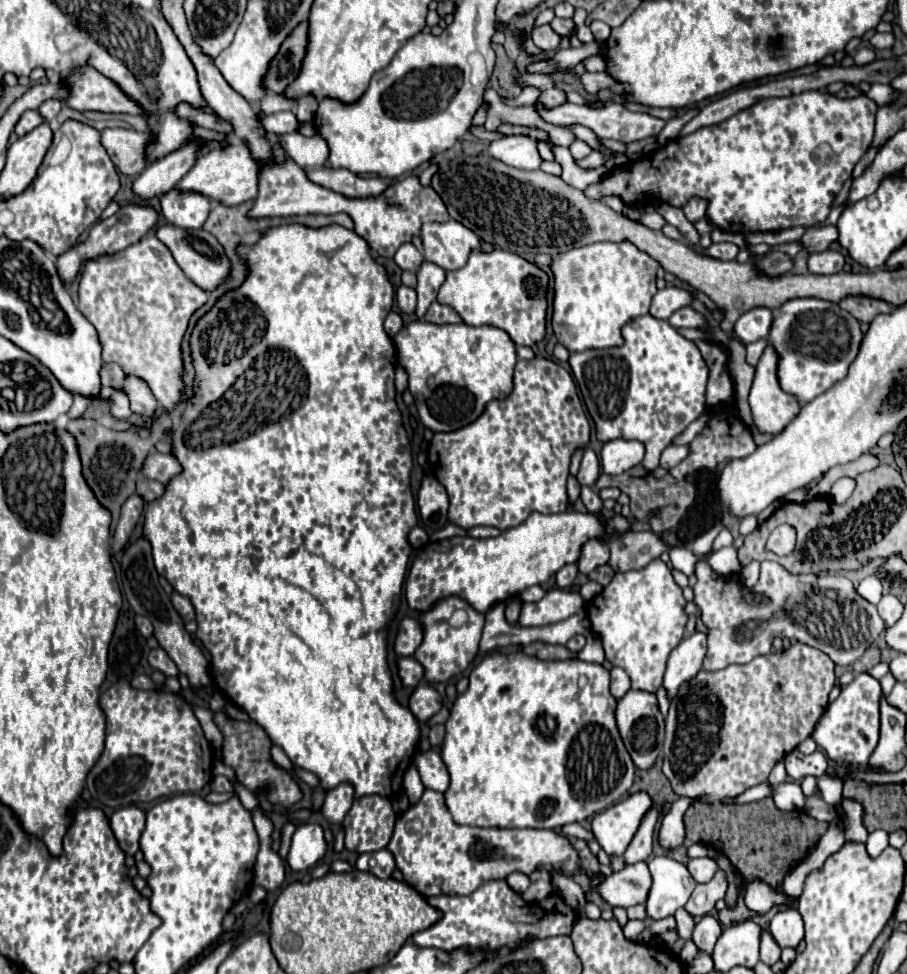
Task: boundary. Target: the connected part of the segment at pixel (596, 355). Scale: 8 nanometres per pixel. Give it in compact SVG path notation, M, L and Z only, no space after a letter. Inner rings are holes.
M649 314L629 320L623 328L623 340L625 342L615 348L573 352L569 356L569 364L575 382L581 390L581 396L585 400L585 406L591 418L595 420L597 438L601 442L609 442L615 438L641 440L647 448L643 466L645 470L653 472L657 466L660 466L661 452L671 444L671 440L679 436L693 420L697 420L703 414L707 364L691 340L679 336L669 322L657 320Z

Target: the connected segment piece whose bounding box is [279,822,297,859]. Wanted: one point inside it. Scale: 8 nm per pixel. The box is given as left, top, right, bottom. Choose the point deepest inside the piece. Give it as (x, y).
(288, 828)

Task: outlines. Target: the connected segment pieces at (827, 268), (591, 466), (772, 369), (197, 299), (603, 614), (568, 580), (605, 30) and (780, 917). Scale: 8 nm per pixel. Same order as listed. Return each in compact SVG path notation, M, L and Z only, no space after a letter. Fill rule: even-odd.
M823 250L809 256L809 272L813 274L837 274L845 266L845 258L839 252Z
M587 448L585 454L583 454L583 460L581 460L581 468L579 468L579 474L577 474L577 480L581 486L593 486L597 482L601 474L601 466L599 466L599 458L597 454Z
M767 344L755 372L753 388L749 394L749 404L753 412L755 426L761 432L777 434L793 416L799 412L799 402L795 396L781 390L777 380L779 356L771 344Z
M155 238L139 240L139 246L129 246L115 254L105 254L99 258L85 260L83 276L79 282L79 312L95 326L99 344L103 348L105 362L117 362L127 372L133 372L145 378L155 394L155 398L163 404L163 408L173 410L179 416L179 408L175 406L183 394L181 386L181 338L187 330L187 322L191 314L205 304L207 292L193 284L185 272L181 272L179 264L173 260L171 252Z
M653 560L643 570L615 574L611 584L589 602L587 616L591 630L601 638L605 658L629 674L631 688L655 692L661 686L667 656L683 638L687 622L683 606L681 588L661 560Z
M567 564L565 568L561 568L557 572L557 586L559 588L569 588L573 584L575 576L577 576L577 564Z
M594 20L590 24L590 29L595 36L595 39L599 42L601 40L607 40L611 33L611 28L600 20Z
M797 908L779 910L771 920L769 932L779 948L797 948L803 940L803 918Z

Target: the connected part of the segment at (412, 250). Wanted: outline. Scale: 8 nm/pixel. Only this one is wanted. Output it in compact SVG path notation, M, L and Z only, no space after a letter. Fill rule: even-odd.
M411 242L403 244L403 246L397 250L397 254L395 254L395 264L397 264L401 270L411 270L411 272L415 272L421 262L423 262L423 254L421 254Z

